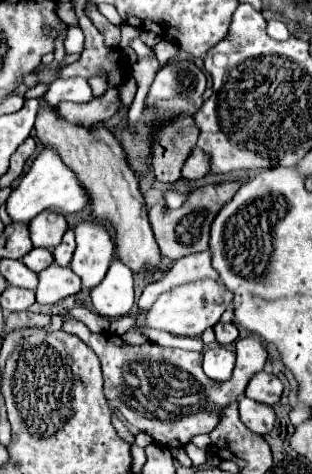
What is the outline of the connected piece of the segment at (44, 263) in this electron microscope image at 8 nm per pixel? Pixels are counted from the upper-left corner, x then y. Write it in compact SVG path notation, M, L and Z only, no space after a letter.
M34 247L28 255L24 255L24 265L28 265L34 273L40 273L42 269L50 267L54 263L54 257L48 249L40 249L40 247Z

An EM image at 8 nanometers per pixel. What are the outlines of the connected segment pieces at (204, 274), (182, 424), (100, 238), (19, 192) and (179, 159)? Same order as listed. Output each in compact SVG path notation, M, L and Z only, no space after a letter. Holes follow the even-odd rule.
M202 251L200 255L186 255L184 259L178 259L174 263L174 267L158 283L152 283L144 289L144 293L138 299L138 307L140 307L140 311L146 311L146 307L152 305L160 293L166 293L182 283L192 283L192 281L200 281L200 279L214 279L214 281L218 279L218 273L210 265L208 251Z
M68 319L62 329L68 331L68 333L78 335L98 355L98 359L102 363L102 373L104 373L104 393L106 393L106 399L110 401L110 405L114 409L120 409L120 413L128 419L128 423L132 423L140 431L148 433L156 443L166 445L170 449L184 447L198 433L210 433L220 423L222 409L228 407L230 403L238 401L244 395L244 389L246 389L250 377L254 373L258 373L264 367L264 363L266 363L264 347L262 347L258 337L240 339L236 343L236 367L234 367L234 373L232 373L232 377L228 381L220 383L220 381L204 379L202 357L198 353L184 351L184 349L160 347L160 345L150 343L150 341L146 341L144 345L138 345L138 347L124 345L118 335L108 335L108 333L96 335L96 333L90 333L90 329L84 323L78 323L74 319Z
M86 221L74 227L76 251L70 269L82 279L84 289L94 289L114 259L114 243L102 223Z
M44 149L32 163L30 171L20 177L16 187L12 187L12 193L6 201L6 211L14 223L30 223L38 213L52 209L62 213L74 213L82 211L88 205L88 195L84 195L84 189L76 183L76 177L68 167L64 167L62 159L58 159L56 151Z
M189 115L179 116L160 126L156 128L152 143L150 167L158 181L172 183L172 181L180 179L182 163L192 153L192 149L196 145L198 131ZM178 129L186 129L186 133L178 135Z

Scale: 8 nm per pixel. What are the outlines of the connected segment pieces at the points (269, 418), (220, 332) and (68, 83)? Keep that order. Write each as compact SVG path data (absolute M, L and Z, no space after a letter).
M242 397L238 401L238 413L240 413L240 421L256 435L266 435L274 427L274 409L256 403L248 397Z
M216 323L214 331L216 331L216 341L220 345L230 345L238 339L238 329L234 323Z
M56 79L48 83L46 93L42 95L44 103L56 105L60 101L74 101L84 103L92 99L92 89L86 79Z

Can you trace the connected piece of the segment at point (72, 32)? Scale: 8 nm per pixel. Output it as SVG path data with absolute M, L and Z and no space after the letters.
M70 25L64 41L65 52L67 55L82 52L84 49L84 33L78 25Z

